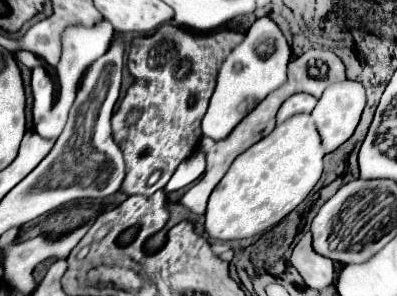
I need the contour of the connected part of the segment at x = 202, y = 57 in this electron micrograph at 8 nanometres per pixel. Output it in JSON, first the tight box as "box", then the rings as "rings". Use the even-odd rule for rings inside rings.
{"box":[111,24,241,198],"rings":[[[163,24],[153,34],[133,40],[127,68],[135,76],[135,84],[129,86],[111,120],[113,138],[121,146],[127,164],[127,176],[121,188],[125,194],[151,198],[157,190],[165,188],[177,166],[197,150],[201,120],[215,90],[219,64],[241,42],[241,32],[219,30],[201,34],[173,24]],[[191,100],[195,100],[195,104],[191,104]],[[133,108],[141,110],[141,120],[135,126],[127,126],[125,118]],[[155,172],[159,172],[159,178],[151,182]]]}

